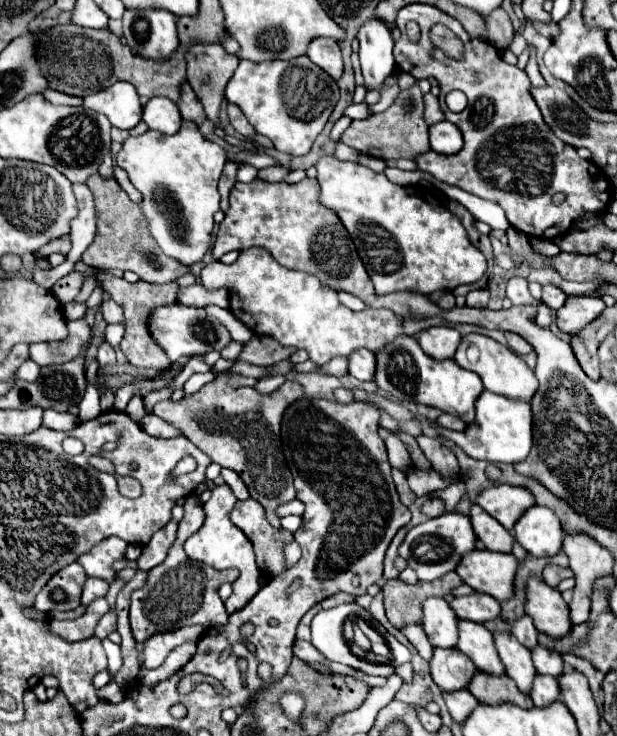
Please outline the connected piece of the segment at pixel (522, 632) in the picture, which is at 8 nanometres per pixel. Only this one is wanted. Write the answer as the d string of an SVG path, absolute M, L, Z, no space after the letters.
M522 616L520 620L514 622L512 626L512 634L518 638L518 642L522 642L522 646L526 646L528 650L534 650L538 646L538 630L532 624L532 618Z

